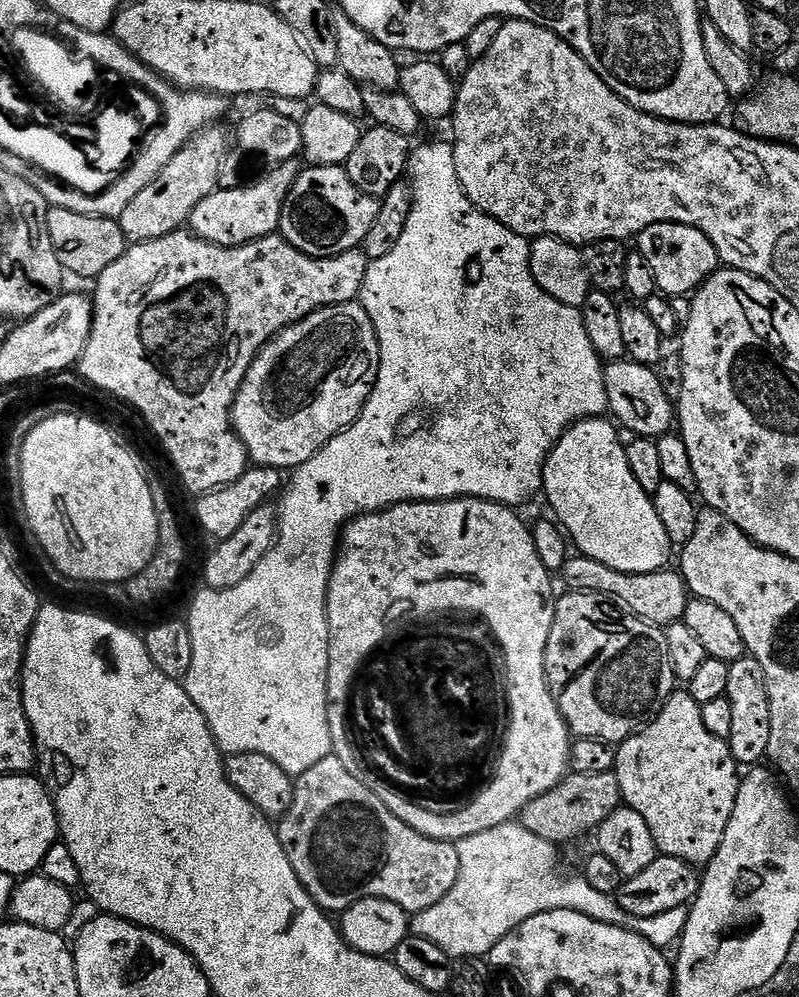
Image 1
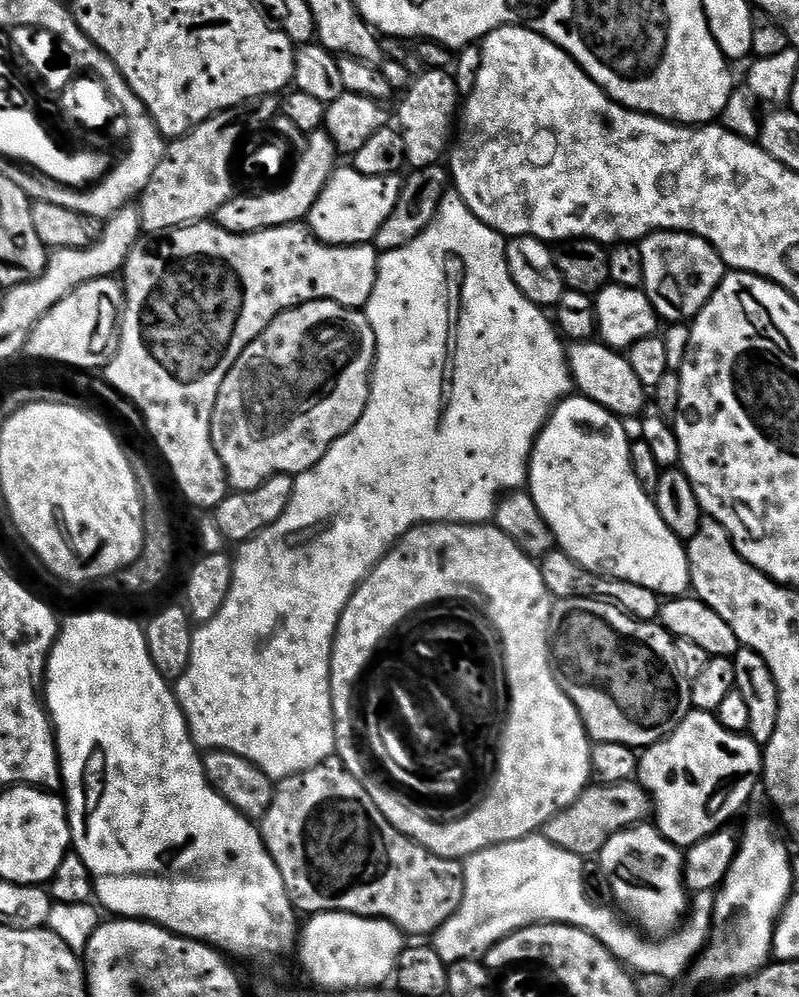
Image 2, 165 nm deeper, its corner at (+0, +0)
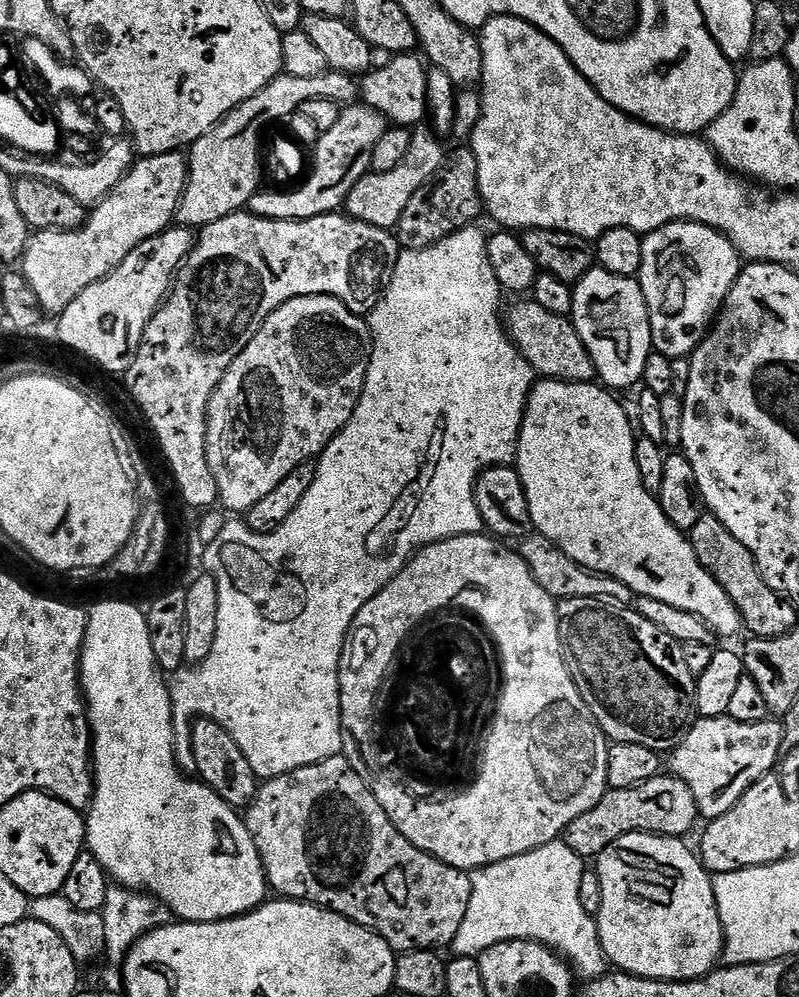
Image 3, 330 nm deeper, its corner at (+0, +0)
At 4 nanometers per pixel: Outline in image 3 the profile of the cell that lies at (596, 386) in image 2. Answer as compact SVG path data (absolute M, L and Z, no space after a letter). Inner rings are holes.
M528 300L525 304L514 305L509 312L507 309L506 328L537 377L586 384L596 376L590 354L567 315L548 312L546 305Z

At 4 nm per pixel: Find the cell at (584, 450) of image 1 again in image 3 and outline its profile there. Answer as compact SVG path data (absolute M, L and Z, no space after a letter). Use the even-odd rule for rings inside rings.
M540 378L533 383L532 391L528 394L528 405L524 407L524 421L520 426L514 461L516 473L522 478L522 486L526 490L526 502L530 506L533 529L539 535L550 538L550 542L554 542L557 548L563 550L575 564L581 564L589 572L611 576L612 579L625 584L636 596L654 598L658 602L666 602L666 606L678 606L678 610L686 610L702 618L702 622L706 622L706 626L712 629L717 637L738 635L742 632L742 621L734 602L730 602L726 590L722 590L722 586L718 586L718 582L698 562L692 549L691 539L672 525L670 518L666 518L666 514L660 509L659 499L648 492L648 484L638 470L638 462L635 461L637 438L632 433L631 424L627 420L626 412L622 410L620 400L612 396L615 395L609 389L596 382L573 384L566 380Z

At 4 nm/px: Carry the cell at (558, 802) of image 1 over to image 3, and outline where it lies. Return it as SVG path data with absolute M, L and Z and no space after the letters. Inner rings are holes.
M661 774L630 790L609 788L598 806L594 806L594 810L586 810L586 814L581 814L574 818L574 822L570 822L563 834L562 843L570 846L574 854L585 858L599 858L606 846L618 842L618 838L631 832L648 832L652 836L687 837L687 832L695 826L696 820L698 821L698 813L690 788L676 776Z

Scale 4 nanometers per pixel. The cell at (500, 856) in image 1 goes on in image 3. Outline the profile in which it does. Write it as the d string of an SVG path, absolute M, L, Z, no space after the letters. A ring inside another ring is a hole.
M562 842L547 844L538 850L518 854L518 858L506 858L506 862L494 862L485 868L471 873L472 893L470 906L466 906L466 918L458 926L458 934L450 946L458 956L480 957L490 946L498 946L511 940L533 940L551 948L564 957L573 969L584 975L585 981L596 980L606 971L604 951L596 934L596 922L593 913L584 909L580 901L580 887L584 884L585 857L574 854L570 846Z

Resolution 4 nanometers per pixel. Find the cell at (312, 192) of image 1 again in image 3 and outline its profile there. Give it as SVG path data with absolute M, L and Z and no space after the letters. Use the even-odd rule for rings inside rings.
M420 126L413 131L410 150L406 150L406 158L394 166L394 170L385 172L369 171L350 190L350 194L344 200L343 211L353 220L361 220L370 226L378 226L389 230L395 229L396 223L402 218L402 210L414 198L418 186L430 182L439 168L444 167L446 148L440 145L440 140L430 129Z

